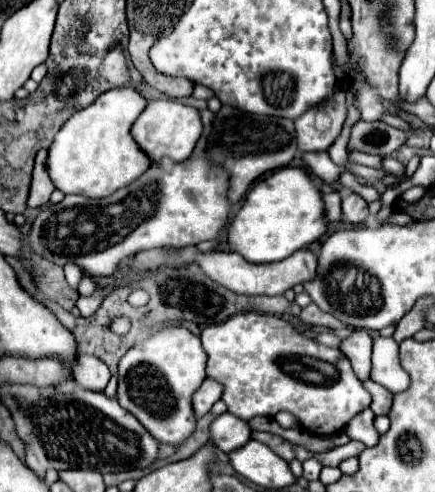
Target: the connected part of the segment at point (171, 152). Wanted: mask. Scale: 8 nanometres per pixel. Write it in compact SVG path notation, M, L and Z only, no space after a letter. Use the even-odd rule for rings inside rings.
M158 99L158 101L150 101L146 105L142 115L134 121L130 133L132 133L134 141L138 143L138 147L144 151L144 155L148 155L150 167L154 167L162 159L170 159L172 163L186 161L190 157L196 141L202 135L202 121L200 121L198 109L182 105L178 101Z

